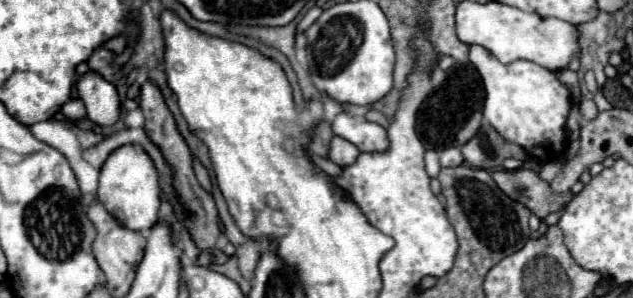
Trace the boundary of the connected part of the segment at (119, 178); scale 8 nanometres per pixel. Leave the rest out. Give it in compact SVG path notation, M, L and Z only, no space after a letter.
M123 145L117 151L113 151L101 167L97 199L127 229L147 231L157 223L157 213L161 205L159 193L161 189L157 181L157 171L151 157L145 151L139 153L131 145Z

